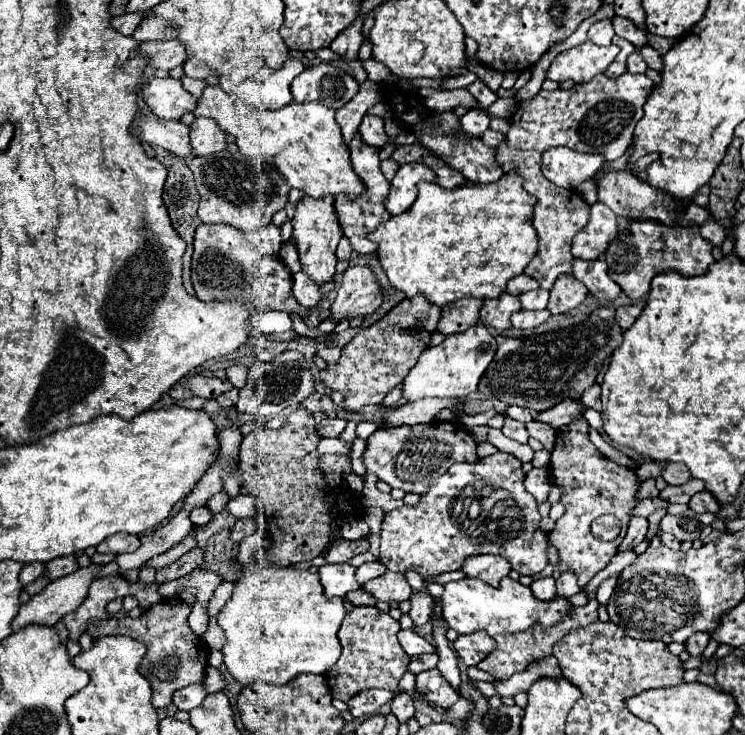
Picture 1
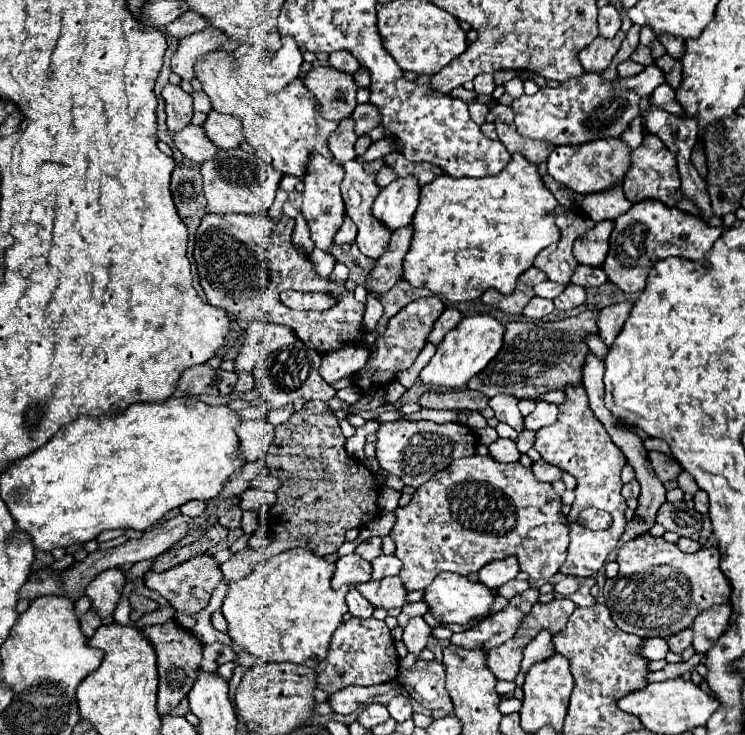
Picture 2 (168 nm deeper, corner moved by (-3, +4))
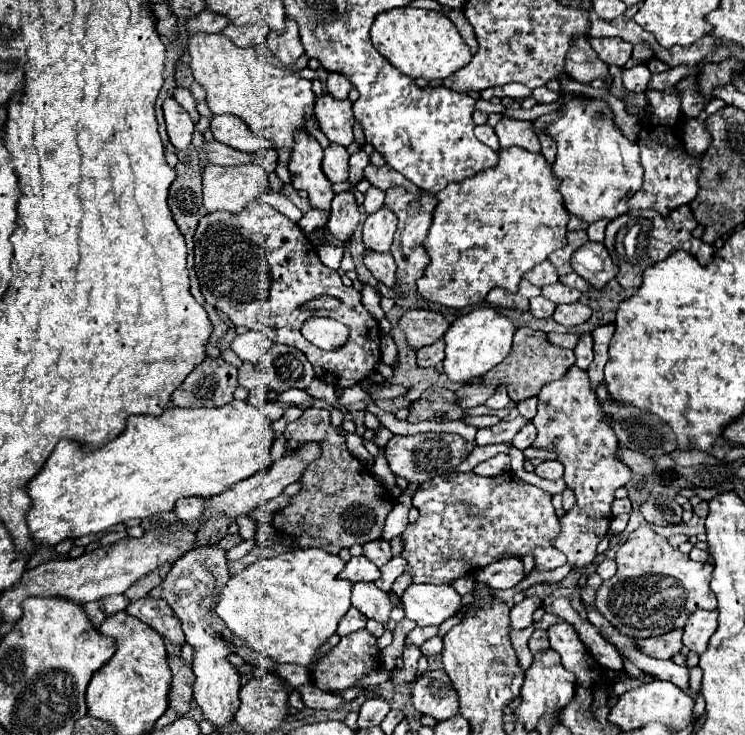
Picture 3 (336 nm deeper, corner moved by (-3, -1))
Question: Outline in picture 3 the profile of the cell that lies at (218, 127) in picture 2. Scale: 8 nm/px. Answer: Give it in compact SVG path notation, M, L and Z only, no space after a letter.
M214 115L210 129L214 133L214 139L244 151L244 153L258 153L264 149L270 149L270 143L264 143L264 139L254 137L254 133L246 127L246 123L236 115Z

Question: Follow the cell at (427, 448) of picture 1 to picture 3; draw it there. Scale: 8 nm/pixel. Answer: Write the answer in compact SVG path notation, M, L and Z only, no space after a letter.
M420 433L420 435L412 435L412 437L404 437L404 435L394 435L388 445L384 447L384 455L390 463L390 469L394 475L404 477L408 483L416 483L422 485L424 481L446 473L452 467L458 467L466 453L470 453L474 449L476 443L472 441L464 441L460 435L450 435L450 433Z

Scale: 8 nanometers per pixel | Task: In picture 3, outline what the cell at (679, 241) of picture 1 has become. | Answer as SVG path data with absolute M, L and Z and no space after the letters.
M646 209L646 211L628 211L620 217L616 217L608 227L606 227L606 239L604 245L612 257L612 261L618 265L618 275L616 281L624 287L624 289L638 289L642 285L642 275L644 271L654 265L656 261L662 261L664 257L668 257L674 249L684 249L690 255L694 255L698 259L700 265L706 265L712 255L714 255L714 245L704 243L702 239L692 237L692 229L696 227L696 221L682 225L684 221L676 217L684 217L684 213L672 215L672 221L668 221L668 217L664 219L662 215L658 215L658 211Z

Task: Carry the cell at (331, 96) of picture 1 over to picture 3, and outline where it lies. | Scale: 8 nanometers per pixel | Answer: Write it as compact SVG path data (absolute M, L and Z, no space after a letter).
M322 93L322 97L318 97L314 105L314 117L318 119L320 129L328 137L328 141L342 143L346 147L354 141L354 115L350 99L336 99L330 93Z

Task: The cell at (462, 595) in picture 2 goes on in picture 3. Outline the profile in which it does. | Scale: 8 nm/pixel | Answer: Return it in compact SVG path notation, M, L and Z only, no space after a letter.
M412 583L402 593L402 601L406 617L416 621L420 627L426 627L442 625L448 617L452 617L462 605L462 595L456 593L452 585Z

